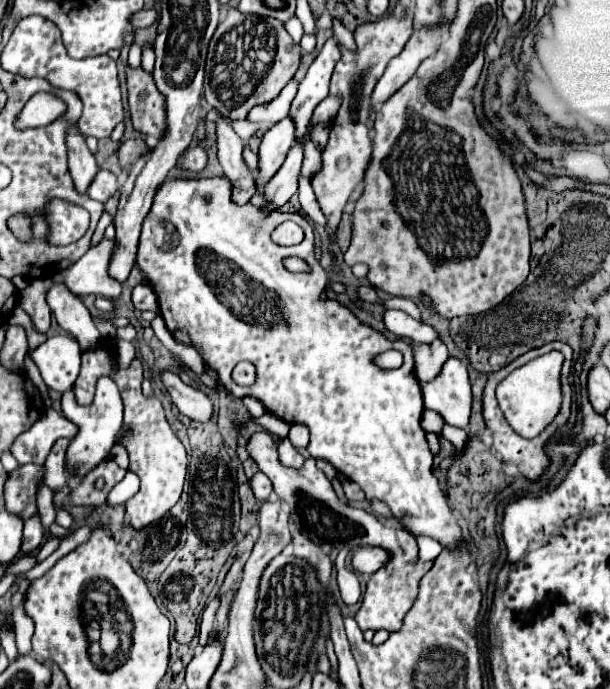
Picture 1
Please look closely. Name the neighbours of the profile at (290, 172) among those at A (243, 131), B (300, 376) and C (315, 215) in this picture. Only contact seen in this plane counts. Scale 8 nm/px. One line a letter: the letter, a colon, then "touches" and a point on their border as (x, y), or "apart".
A: apart
B: touches (267, 214)
C: touches (297, 184)

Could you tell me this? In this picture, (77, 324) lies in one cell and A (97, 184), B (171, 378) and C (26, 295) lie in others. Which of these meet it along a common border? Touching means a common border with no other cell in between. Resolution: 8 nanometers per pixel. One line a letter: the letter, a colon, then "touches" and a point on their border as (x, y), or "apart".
A: apart
B: apart
C: touches (48, 304)

